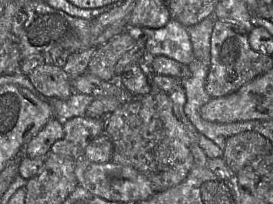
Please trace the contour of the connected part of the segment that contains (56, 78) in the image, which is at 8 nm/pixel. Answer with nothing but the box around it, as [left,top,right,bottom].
[27,63,75,100]

